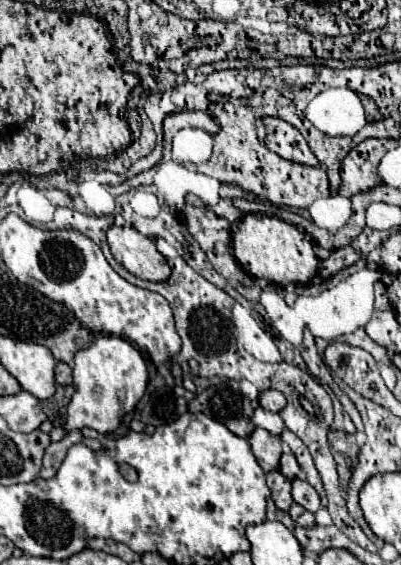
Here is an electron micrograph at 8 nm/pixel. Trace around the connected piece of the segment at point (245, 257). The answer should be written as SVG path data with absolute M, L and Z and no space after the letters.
M248 214L238 224L232 236L234 256L240 266L256 278L266 278L272 284L286 286L290 282L306 284L316 272L320 260L312 250L312 240L300 232L294 224L288 224L276 216L264 214Z

